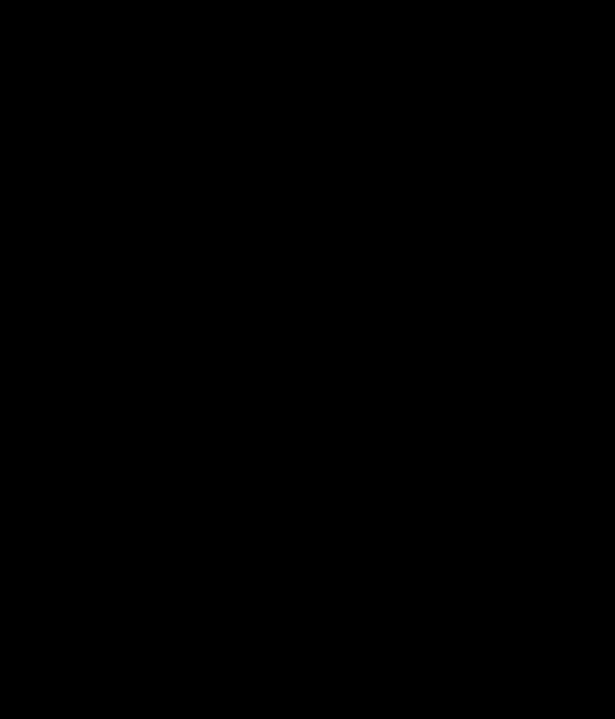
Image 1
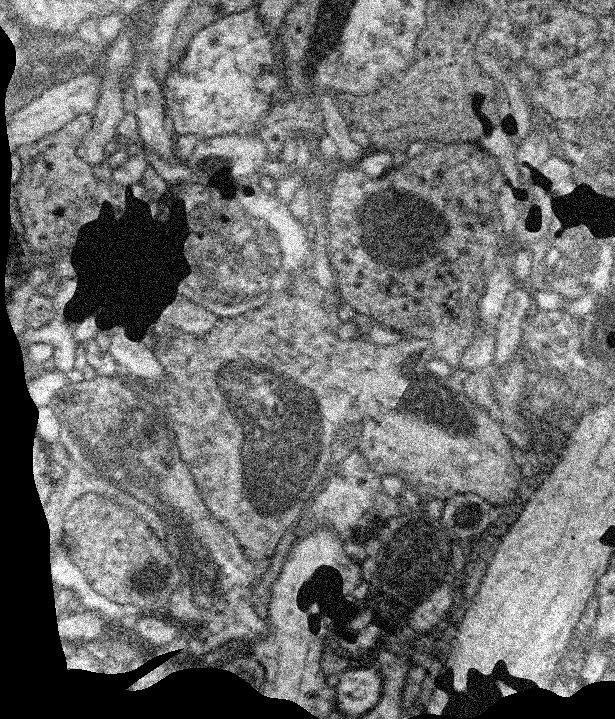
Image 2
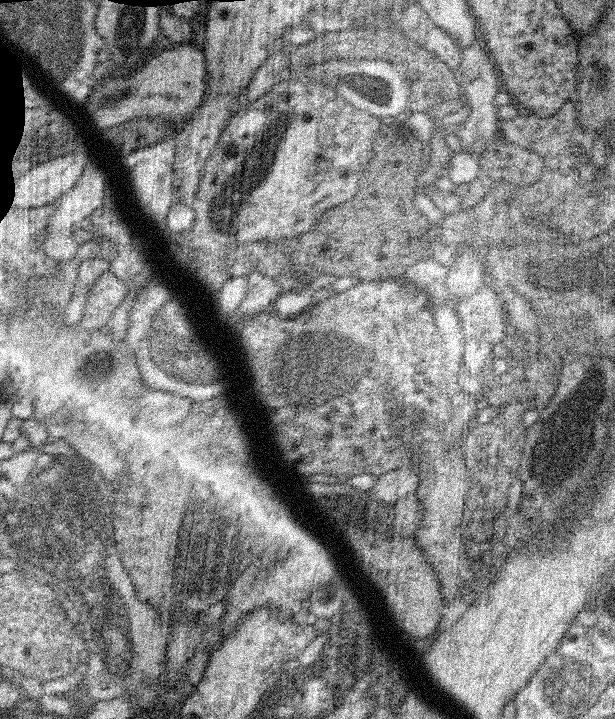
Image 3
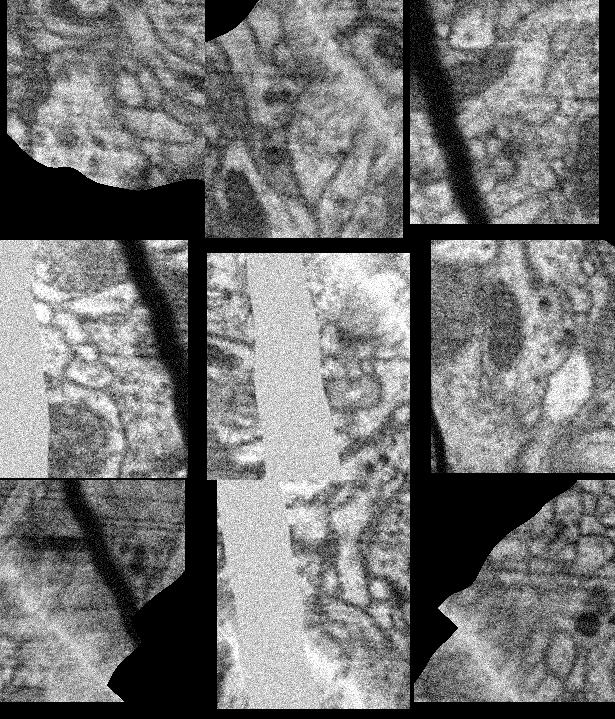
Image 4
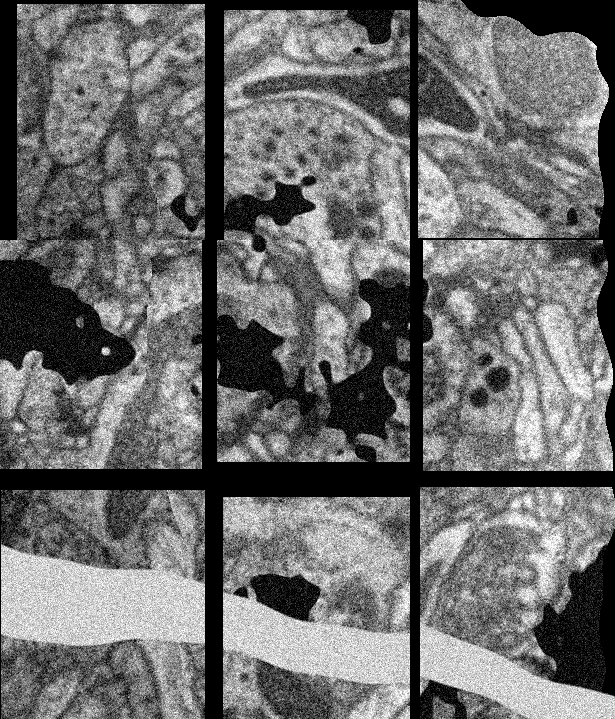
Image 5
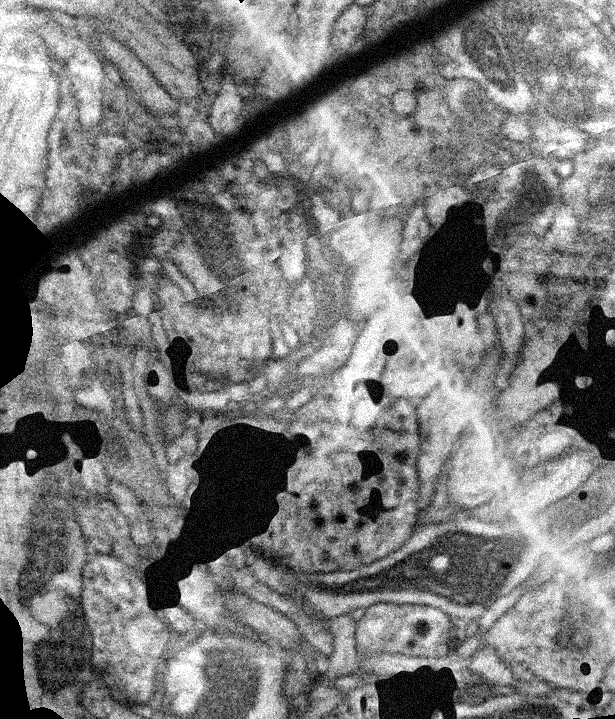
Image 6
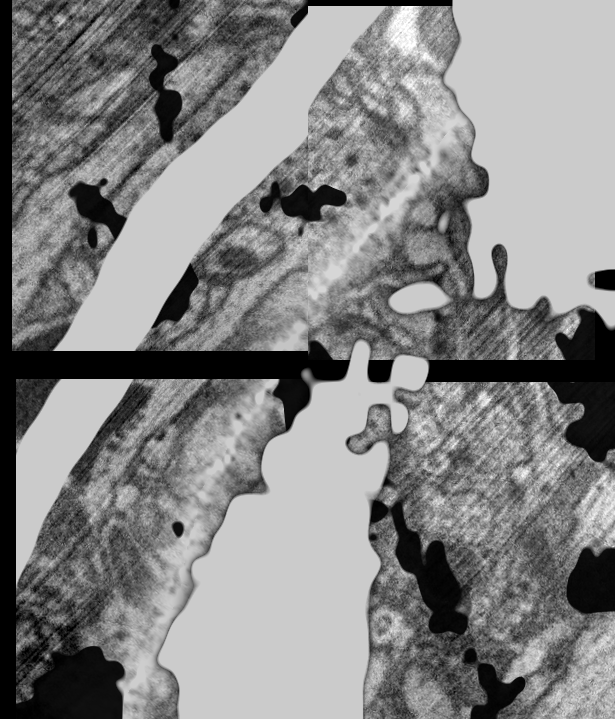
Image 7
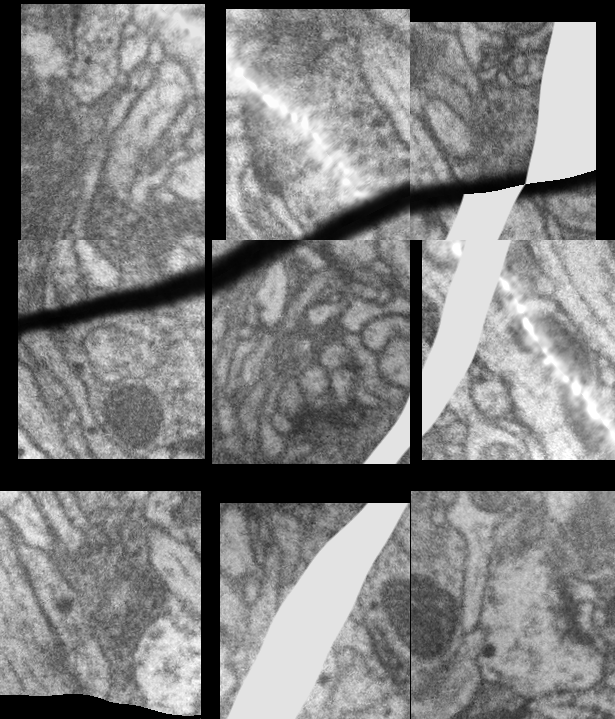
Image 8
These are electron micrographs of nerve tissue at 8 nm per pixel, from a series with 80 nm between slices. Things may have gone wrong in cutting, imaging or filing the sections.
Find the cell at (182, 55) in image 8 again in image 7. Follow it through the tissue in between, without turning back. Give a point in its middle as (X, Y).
(434, 95)

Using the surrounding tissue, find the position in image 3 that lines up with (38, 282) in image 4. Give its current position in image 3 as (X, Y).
(45, 449)

